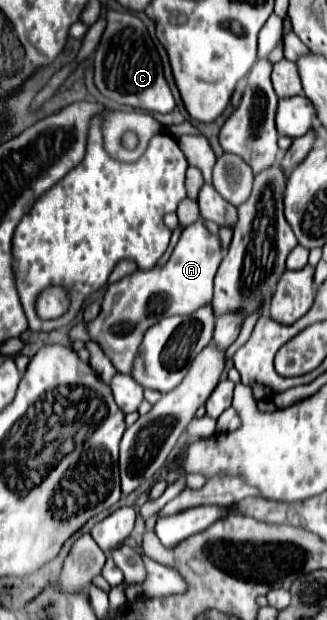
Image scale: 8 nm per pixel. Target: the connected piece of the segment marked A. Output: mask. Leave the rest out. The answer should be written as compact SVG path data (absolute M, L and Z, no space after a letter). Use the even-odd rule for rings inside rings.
M197 219L183 229L171 259L163 267L153 267L149 271L139 269L123 277L121 281L109 285L99 317L87 323L91 341L97 341L101 345L103 353L111 359L119 373L131 373L135 355L139 355L139 345L149 327L159 323L163 317L191 315L199 307L211 303L213 277L217 273L219 263L219 237L207 231L203 219Z

